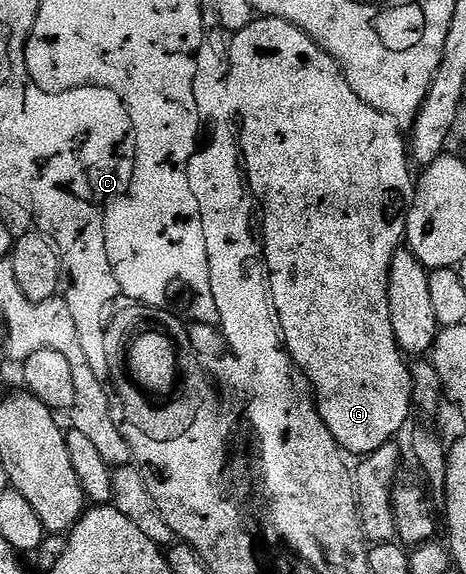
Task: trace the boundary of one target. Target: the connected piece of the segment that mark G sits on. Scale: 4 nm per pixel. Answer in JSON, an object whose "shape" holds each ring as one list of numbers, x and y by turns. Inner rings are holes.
{"shape":[[259,16,248,27,244,27,244,31,229,38,226,95,229,108,236,114,236,136,240,157,244,162,244,173,248,178,248,189,257,208,258,205,262,208,260,244,270,278,270,299,286,350,295,366,309,381,311,390,316,394,318,413,324,419,328,431,332,431,339,447,347,454,374,453,397,438,394,436,405,427,414,403,410,365,402,348,396,343,396,335,392,331,392,315,388,311,388,275,392,267,392,255,403,248,406,210,412,201,412,161,408,156,407,138,391,117,376,111,376,107,368,107,368,103,364,103,364,99,360,99,360,95,352,91,340,67,303,29,279,17]]}

